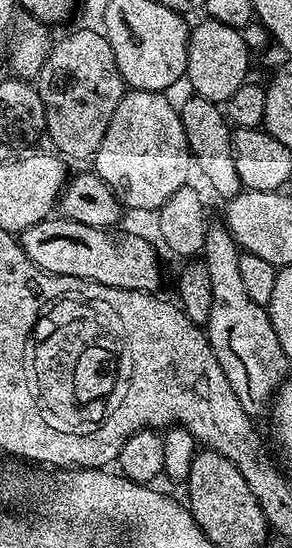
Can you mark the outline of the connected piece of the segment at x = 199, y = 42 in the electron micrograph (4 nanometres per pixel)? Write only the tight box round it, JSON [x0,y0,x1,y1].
[186,19,250,103]

